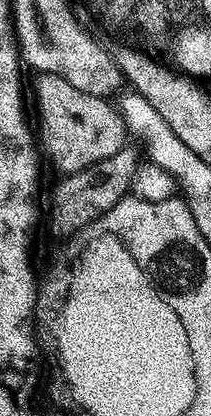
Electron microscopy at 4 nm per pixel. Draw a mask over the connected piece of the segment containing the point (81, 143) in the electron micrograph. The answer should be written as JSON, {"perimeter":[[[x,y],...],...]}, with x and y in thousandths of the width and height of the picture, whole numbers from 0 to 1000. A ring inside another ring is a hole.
{"perimeter":[[[175,175],[161,188],[156,243],[175,250],[166,329],[209,385],[218,377],[275,406],[275,418],[370,416],[488,382],[526,382],[526,373],[597,356],[592,288],[531,240],[412,228],[412,219],[336,209],[318,190],[256,175]]]}

